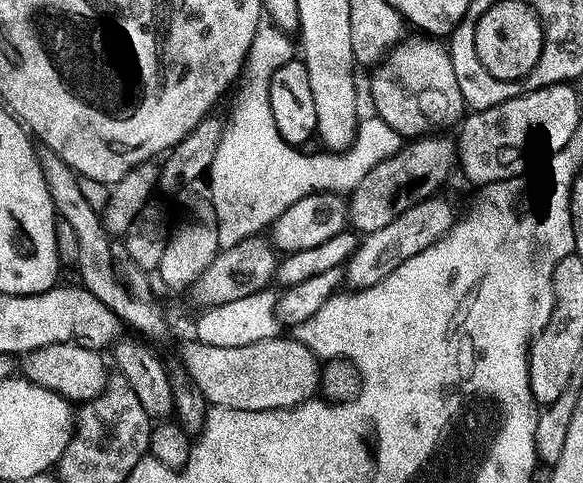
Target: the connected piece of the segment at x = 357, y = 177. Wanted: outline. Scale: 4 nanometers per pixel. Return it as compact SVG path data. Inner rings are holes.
M263 21L249 45L238 84L239 92L237 87L231 116L226 116L223 136L209 172L209 205L215 210L220 248L232 247L250 235L260 234L270 228L271 222L285 213L289 205L301 201L301 197L309 197L318 191L354 191L357 185L361 185L361 177L365 177L371 167L377 166L383 159L392 159L404 146L405 139L378 117L371 117L368 123L366 120L367 147L354 148L355 163L331 163L330 154L306 155L306 150L286 143L281 133L277 133L277 121L273 121L269 85L273 73L296 58L297 43L291 39L294 38L288 32L270 21Z

